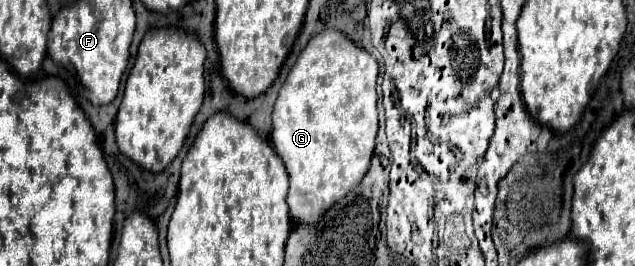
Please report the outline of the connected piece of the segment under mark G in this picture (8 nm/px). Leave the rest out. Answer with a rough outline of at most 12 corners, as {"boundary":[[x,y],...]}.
{"boundary":[[312,37],[272,113],[296,225],[364,179],[376,59]]}

